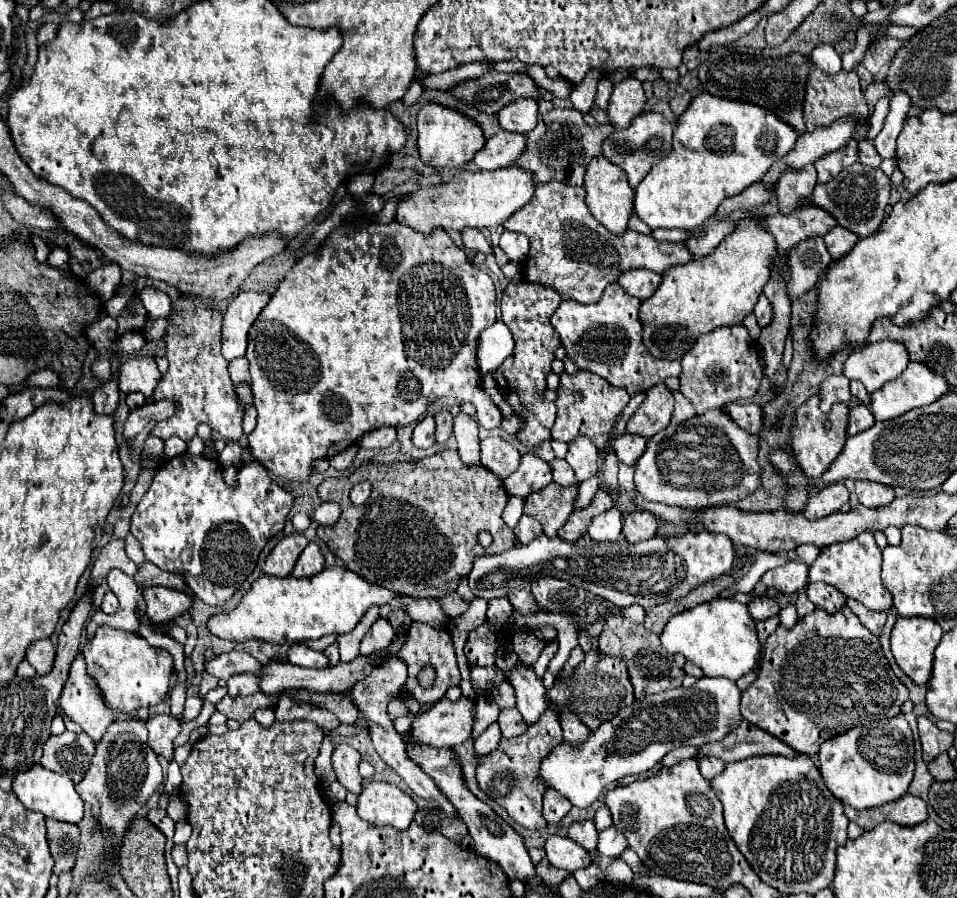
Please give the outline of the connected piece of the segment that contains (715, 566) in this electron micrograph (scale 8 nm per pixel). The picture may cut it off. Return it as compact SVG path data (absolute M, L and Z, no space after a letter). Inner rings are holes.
M544 533L528 545L518 545L500 555L486 555L474 561L468 583L476 597L494 599L504 597L532 581L548 575L570 581L592 595L600 595L618 607L642 605L650 611L654 605L686 597L700 583L728 573L734 565L734 545L728 537L718 533L686 533L682 537L652 537L644 543L620 541L594 541L582 535L576 543L562 541L560 537L548 539Z

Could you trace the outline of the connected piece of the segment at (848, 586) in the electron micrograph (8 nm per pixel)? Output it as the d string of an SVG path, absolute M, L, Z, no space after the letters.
M864 531L852 541L836 543L820 549L818 559L810 565L810 581L820 581L836 587L844 597L860 601L864 607L872 611L890 611L892 609L892 593L884 587L880 579L882 569L882 551L874 541L874 535Z

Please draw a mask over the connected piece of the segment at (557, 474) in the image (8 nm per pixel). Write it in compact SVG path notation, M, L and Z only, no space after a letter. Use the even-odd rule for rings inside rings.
M554 459L552 463L552 475L554 475L554 481L558 485L578 485L574 473L572 473L572 467L566 463L566 459Z

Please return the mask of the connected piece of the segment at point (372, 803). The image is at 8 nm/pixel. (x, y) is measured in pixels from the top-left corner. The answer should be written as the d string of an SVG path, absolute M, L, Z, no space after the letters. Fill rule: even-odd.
M366 783L356 805L358 817L372 825L392 825L408 829L414 819L416 803L410 795L390 783Z

